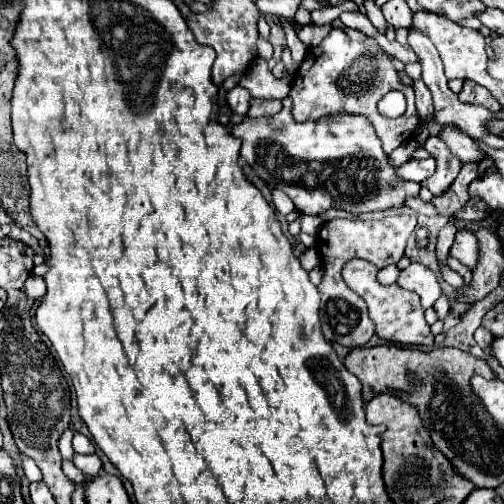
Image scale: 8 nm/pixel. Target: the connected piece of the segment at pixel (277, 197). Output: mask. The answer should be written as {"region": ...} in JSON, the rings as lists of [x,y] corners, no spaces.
{"region":[[[275,189],[275,191],[273,191],[273,203],[275,203],[275,209],[277,209],[281,215],[287,215],[287,213],[295,211],[295,205],[293,205],[291,197],[285,195],[281,189]]]}

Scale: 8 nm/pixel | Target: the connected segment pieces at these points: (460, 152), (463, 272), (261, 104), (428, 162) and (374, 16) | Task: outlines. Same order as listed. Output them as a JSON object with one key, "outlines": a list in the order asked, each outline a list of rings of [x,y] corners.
{"outlines":[[[[445,125],[445,127],[441,129],[439,137],[443,139],[443,143],[447,143],[447,147],[449,147],[463,163],[483,159],[483,157],[481,157],[481,151],[479,151],[477,145],[475,145],[475,141],[473,141],[469,135],[465,135],[463,131],[459,131],[455,125]]],[[[451,255],[448,256],[447,263],[452,270],[458,272],[463,277],[464,282],[466,284],[471,284],[472,272],[469,271],[469,269],[467,269],[464,265],[459,263],[459,261],[457,261],[455,258],[451,257]]],[[[253,99],[251,101],[251,109],[249,109],[249,117],[271,117],[275,113],[281,111],[281,101],[265,101],[265,99]]],[[[431,157],[421,159],[421,161],[419,159],[411,159],[405,165],[401,165],[397,171],[399,171],[399,175],[403,179],[421,183],[423,179],[427,179],[427,177],[431,177],[435,173],[435,159],[431,159]]],[[[365,5],[365,13],[367,13],[369,21],[377,27],[379,33],[387,31],[387,21],[385,21],[385,17],[383,17],[383,13],[381,13],[381,9],[377,5]]]]}

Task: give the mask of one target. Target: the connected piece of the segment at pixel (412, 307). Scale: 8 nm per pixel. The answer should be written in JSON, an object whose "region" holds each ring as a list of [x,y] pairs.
{"region":[[[351,259],[343,267],[343,279],[345,283],[367,303],[369,307],[369,317],[377,327],[377,335],[385,341],[391,343],[405,343],[405,345],[425,345],[433,347],[433,333],[423,317],[423,307],[419,301],[419,295],[413,291],[407,291],[399,287],[397,283],[393,285],[381,285],[377,281],[377,267],[369,261],[361,259]]]}

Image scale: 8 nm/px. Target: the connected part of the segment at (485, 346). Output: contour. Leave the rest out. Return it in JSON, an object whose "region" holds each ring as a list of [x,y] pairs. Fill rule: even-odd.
{"region":[[[479,327],[477,331],[475,331],[475,341],[477,341],[477,345],[485,351],[485,355],[491,355],[491,345],[493,345],[493,335],[487,331],[487,329],[483,329],[483,327]]]}

